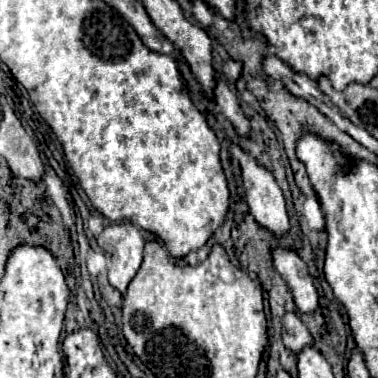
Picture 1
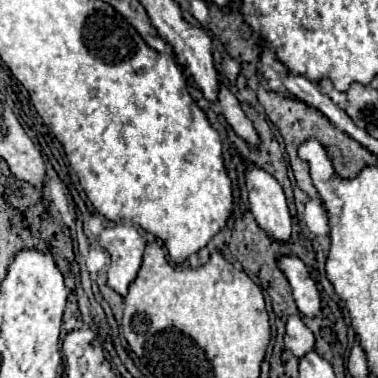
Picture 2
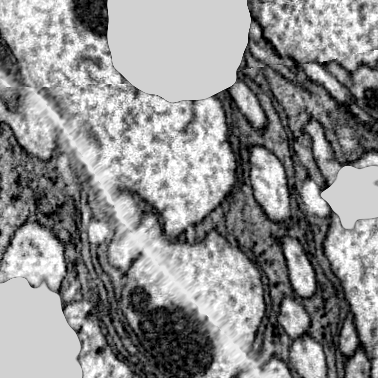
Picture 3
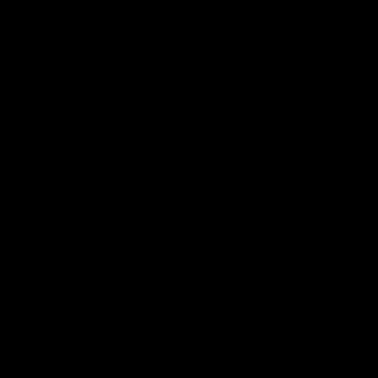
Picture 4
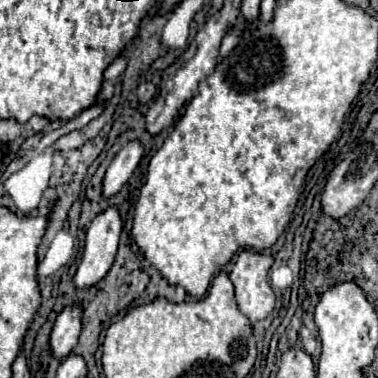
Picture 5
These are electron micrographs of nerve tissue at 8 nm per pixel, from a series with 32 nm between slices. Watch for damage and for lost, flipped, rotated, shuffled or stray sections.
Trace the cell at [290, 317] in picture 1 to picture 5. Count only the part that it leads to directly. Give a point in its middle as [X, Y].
[71, 375]

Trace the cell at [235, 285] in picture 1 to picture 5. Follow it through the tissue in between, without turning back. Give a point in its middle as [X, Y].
[170, 367]

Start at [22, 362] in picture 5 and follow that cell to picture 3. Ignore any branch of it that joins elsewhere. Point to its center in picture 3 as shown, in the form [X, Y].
[348, 341]

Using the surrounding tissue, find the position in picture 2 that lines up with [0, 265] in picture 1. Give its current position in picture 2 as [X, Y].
[0, 265]

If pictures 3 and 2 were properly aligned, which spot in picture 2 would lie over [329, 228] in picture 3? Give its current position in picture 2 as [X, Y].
[333, 249]

